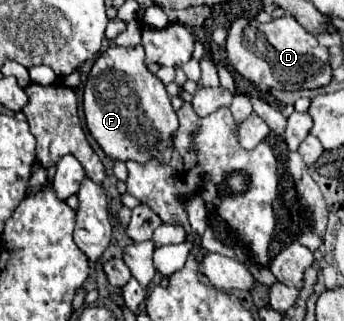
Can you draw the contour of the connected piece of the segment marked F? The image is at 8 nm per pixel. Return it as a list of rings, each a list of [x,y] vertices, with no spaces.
[[[111,45],[101,53],[85,83],[83,111],[89,133],[113,161],[135,161],[143,165],[151,159],[159,163],[171,159],[177,115],[165,85],[145,67],[145,51],[141,45]]]

